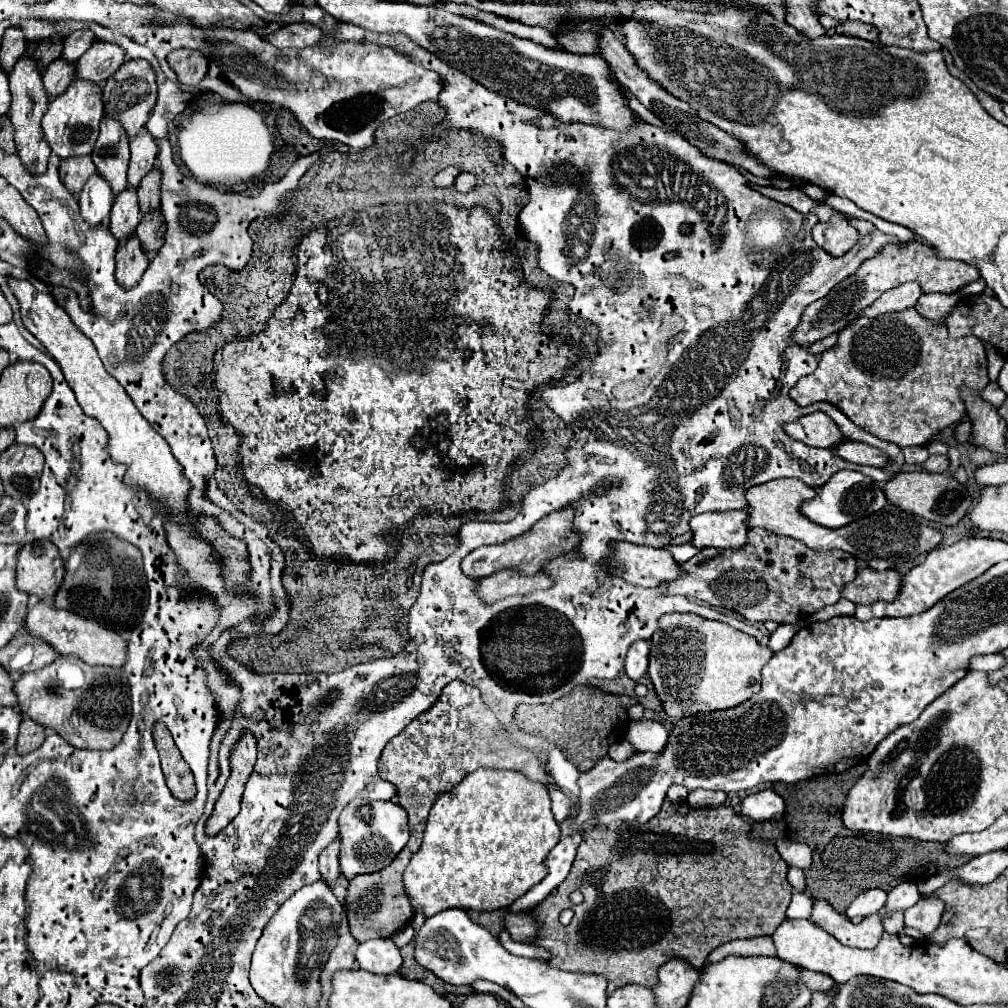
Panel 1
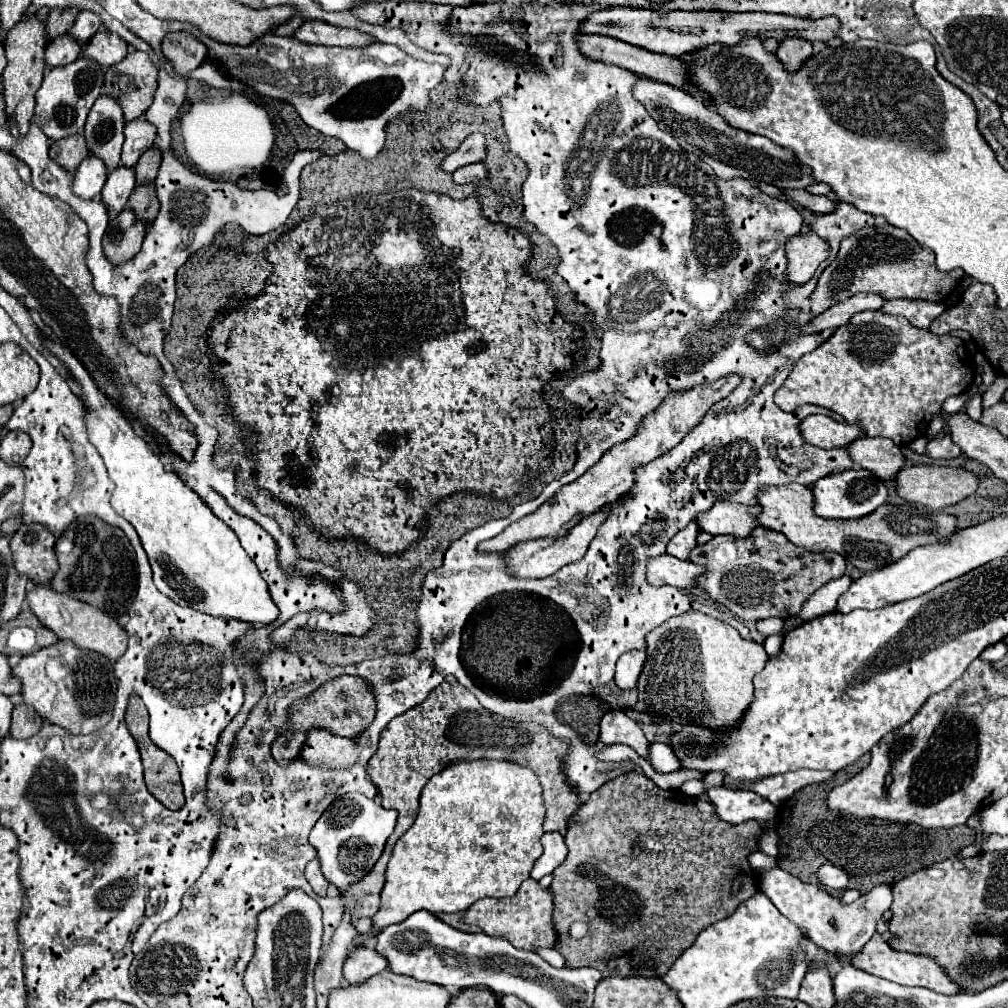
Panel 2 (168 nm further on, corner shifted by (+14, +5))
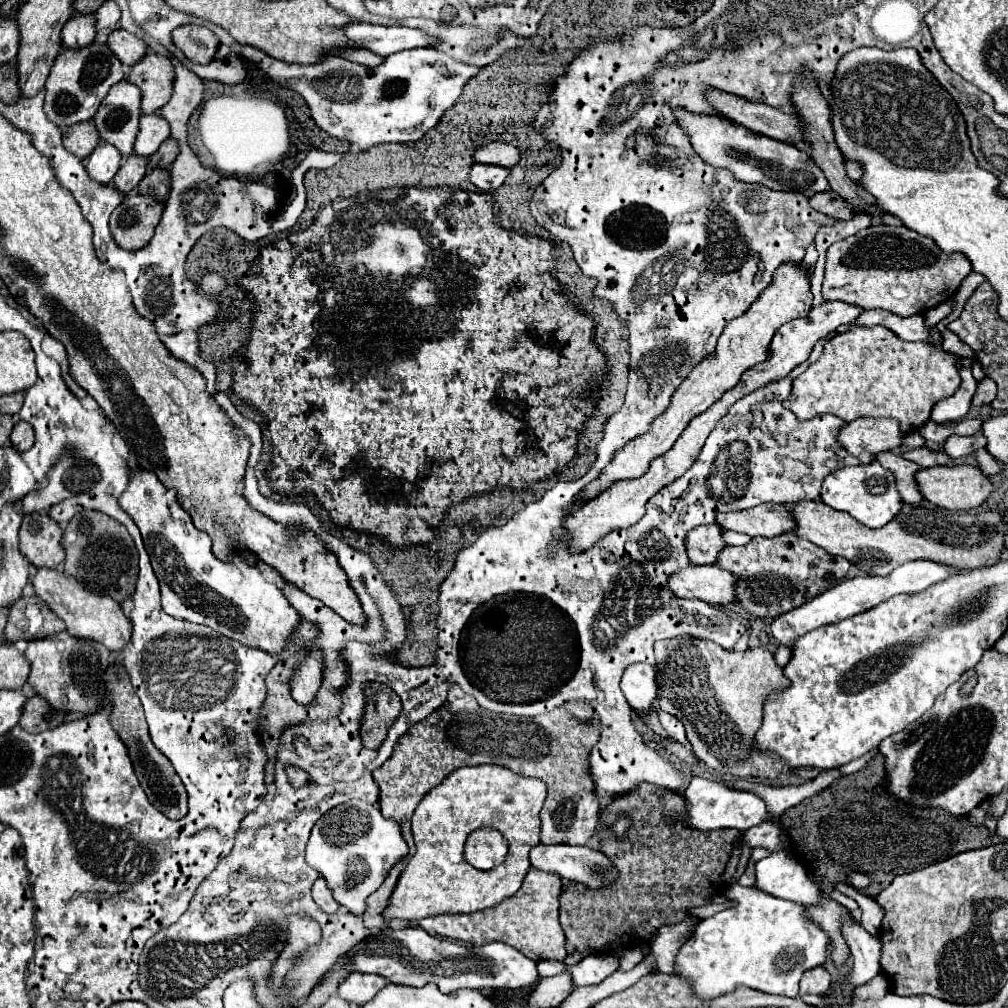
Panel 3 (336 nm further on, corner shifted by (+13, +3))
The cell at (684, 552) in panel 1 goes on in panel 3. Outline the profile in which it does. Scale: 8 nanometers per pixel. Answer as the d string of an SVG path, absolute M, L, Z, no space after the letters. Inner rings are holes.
M724 531L723 539L727 545L732 546L744 545L751 540L749 536L734 531Z

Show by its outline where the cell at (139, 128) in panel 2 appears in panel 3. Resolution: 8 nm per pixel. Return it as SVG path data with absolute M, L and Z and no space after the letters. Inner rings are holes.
M158 114L142 116L140 118L140 132L134 142L134 154L148 158L150 154L154 154L160 148L160 144L168 136L170 136L170 124L162 116L158 116Z

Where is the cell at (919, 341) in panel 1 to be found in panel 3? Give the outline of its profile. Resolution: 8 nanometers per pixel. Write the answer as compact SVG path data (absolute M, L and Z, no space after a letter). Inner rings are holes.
M852 326L848 332L836 334L824 344L822 356L818 362L810 364L806 372L802 372L792 382L792 392L784 400L784 406L792 410L800 420L810 420L816 414L836 414L846 422L852 422L860 416L870 418L894 418L900 422L900 430L904 434L920 430L928 420L934 404L946 396L952 396L960 386L958 372L958 356L946 352L942 346L926 344L926 342L906 342L898 338L892 330L884 326Z

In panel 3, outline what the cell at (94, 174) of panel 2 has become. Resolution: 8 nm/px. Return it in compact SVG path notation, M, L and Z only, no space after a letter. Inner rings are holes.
M102 142L88 156L88 160L86 160L86 172L88 172L88 176L94 182L98 182L98 184L110 184L112 178L114 178L114 174L120 168L120 160L122 160L122 156L118 154L118 150L114 150L114 146Z

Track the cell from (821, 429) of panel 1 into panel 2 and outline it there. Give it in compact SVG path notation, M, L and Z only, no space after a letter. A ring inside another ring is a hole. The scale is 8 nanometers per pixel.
M817 414L801 422L801 434L809 444L819 448L847 448L853 440L865 436L865 430L857 422L837 422Z

